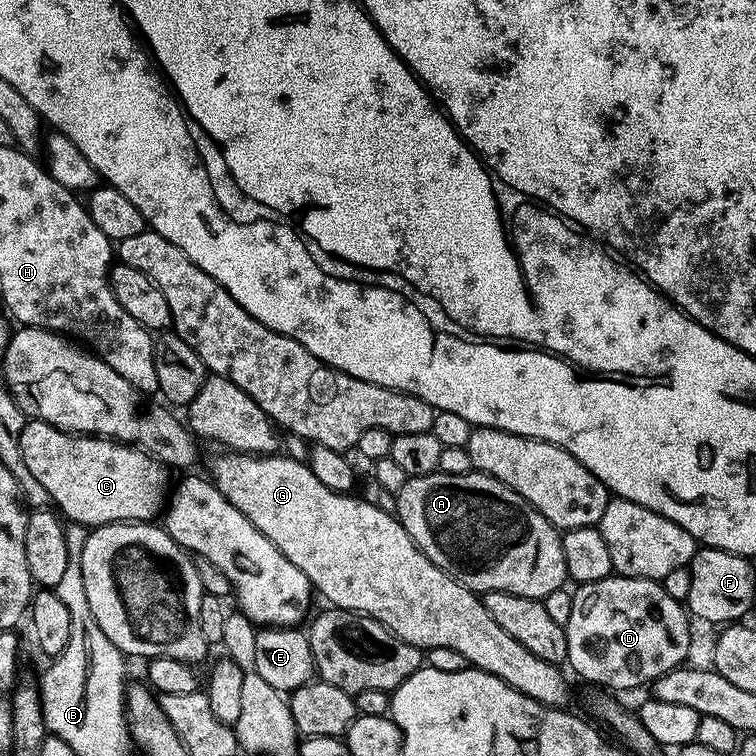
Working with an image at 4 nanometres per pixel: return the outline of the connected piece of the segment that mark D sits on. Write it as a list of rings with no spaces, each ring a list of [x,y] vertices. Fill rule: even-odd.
[[[613,574],[605,580],[579,585],[572,592],[570,622],[564,633],[568,643],[567,667],[572,667],[584,680],[601,684],[601,689],[640,688],[670,670],[681,667],[692,648],[692,628],[688,625],[689,613],[681,601],[666,594],[663,583],[633,576]]]

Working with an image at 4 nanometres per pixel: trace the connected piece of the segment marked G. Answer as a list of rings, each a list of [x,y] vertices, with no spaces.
[[[231,450],[221,451],[221,456],[216,456],[212,460],[212,473],[210,479],[216,485],[216,489],[230,501],[235,508],[242,510],[242,514],[246,514],[246,518],[250,518],[250,522],[262,534],[266,534],[266,538],[270,538],[270,542],[274,542],[274,546],[278,546],[278,550],[286,558],[290,558],[290,562],[294,562],[294,566],[298,566],[298,570],[302,570],[302,574],[306,574],[306,578],[311,582],[313,589],[317,593],[320,592],[328,599],[327,603],[334,608],[345,608],[351,612],[360,612],[363,616],[372,616],[378,622],[382,622],[382,626],[386,626],[397,636],[406,642],[410,642],[414,646],[425,650],[430,648],[449,648],[450,650],[458,650],[458,654],[462,654],[462,658],[468,660],[469,665],[474,668],[481,668],[484,672],[494,674],[498,678],[502,678],[502,682],[506,682],[512,688],[517,688],[522,694],[526,694],[530,698],[534,698],[540,704],[546,704],[549,708],[564,708],[568,700],[568,680],[560,673],[561,669],[554,664],[547,664],[542,658],[538,658],[534,654],[530,654],[530,650],[526,650],[518,642],[514,642],[514,638],[510,638],[510,634],[506,634],[506,630],[502,630],[502,626],[498,626],[498,622],[494,622],[494,618],[490,618],[490,614],[486,610],[483,599],[477,593],[465,588],[457,580],[453,580],[448,573],[442,571],[434,562],[430,562],[430,558],[426,558],[426,554],[422,554],[422,550],[410,538],[410,534],[405,530],[400,521],[396,519],[391,511],[388,512],[384,508],[379,508],[376,504],[371,504],[368,500],[359,500],[356,494],[345,494],[343,492],[335,492],[326,486],[322,486],[322,482],[318,482],[318,478],[314,478],[309,465],[302,459],[295,460],[292,456],[284,456],[285,454],[273,454],[270,456],[250,456],[246,452],[233,452]]]

